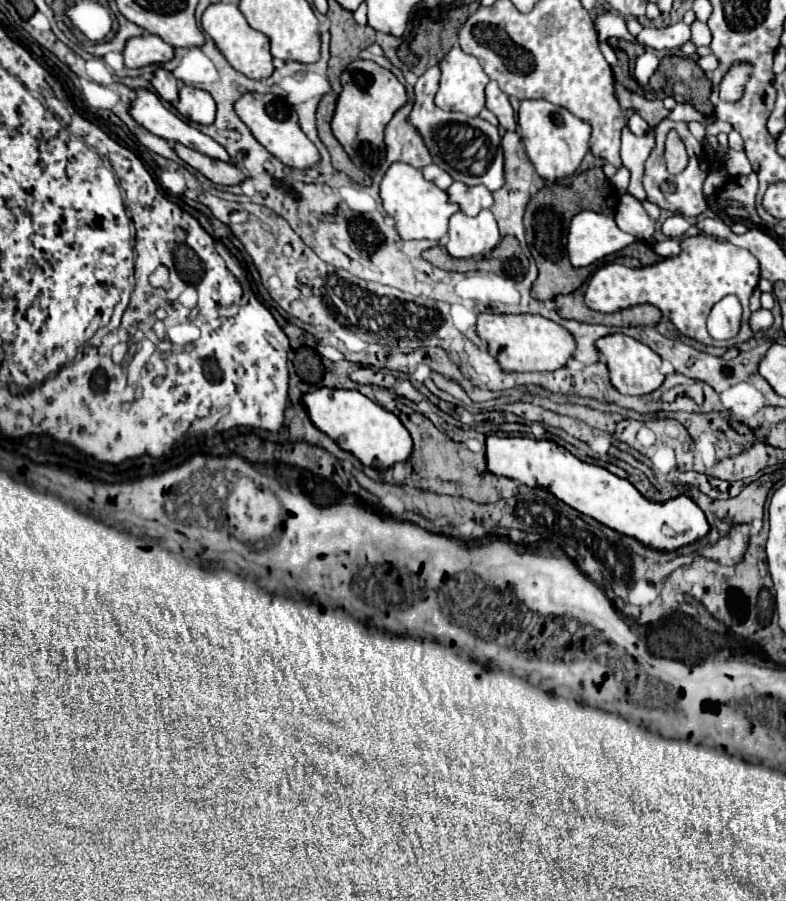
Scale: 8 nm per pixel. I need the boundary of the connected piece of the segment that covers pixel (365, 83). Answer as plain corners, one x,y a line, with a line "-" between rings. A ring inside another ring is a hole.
352,60
340,76
342,92
336,100
336,110
330,122
332,134
342,144
350,160
368,176
374,176
386,160
386,146
382,144
382,132
390,122
390,116
402,104
406,104
406,90
396,76
370,60

